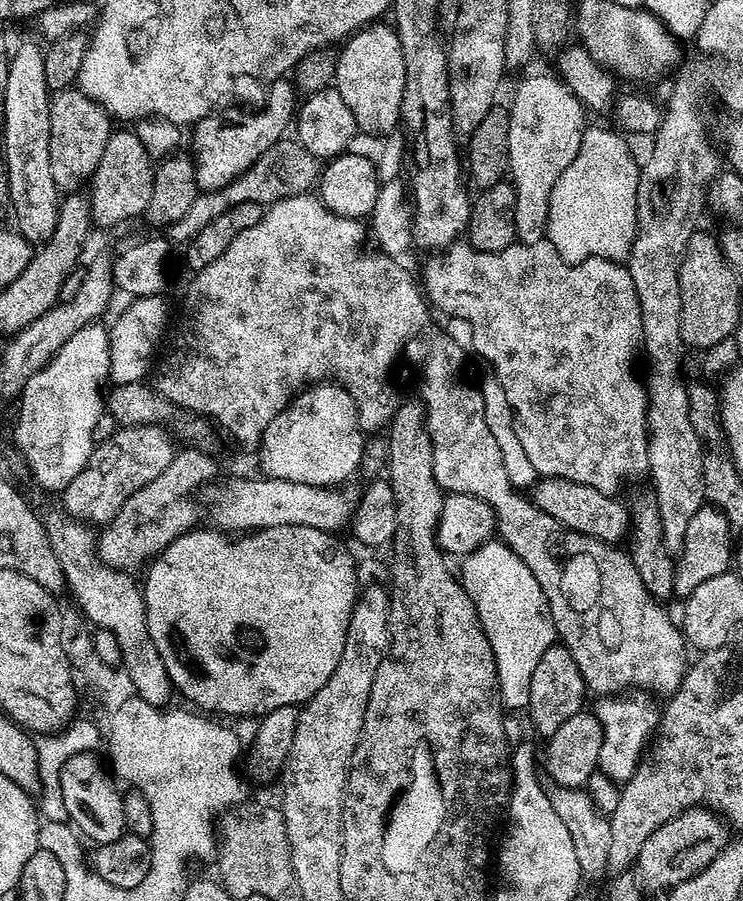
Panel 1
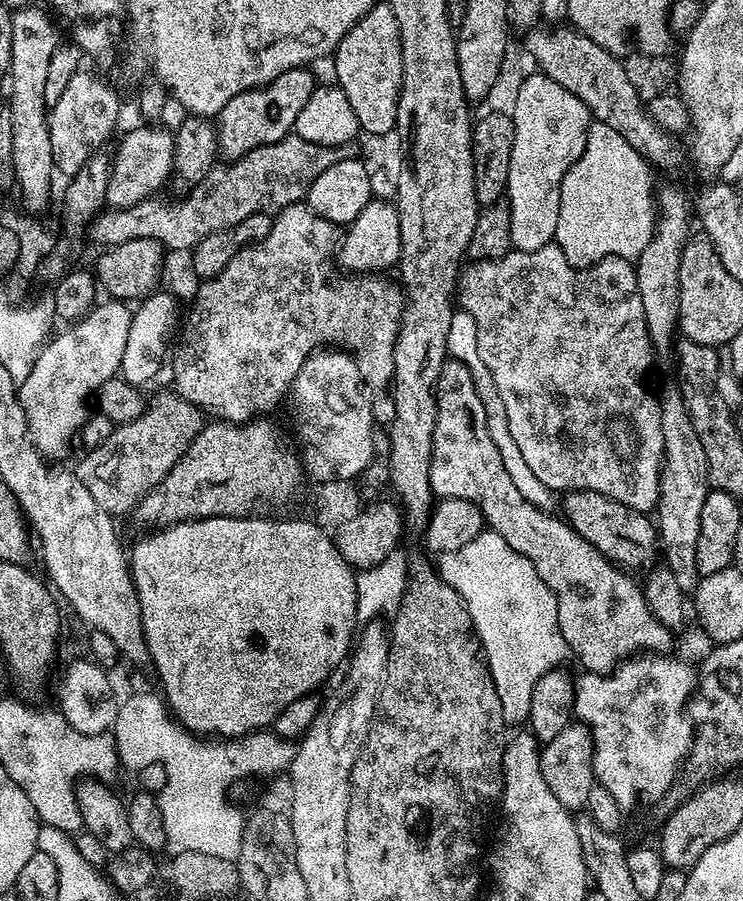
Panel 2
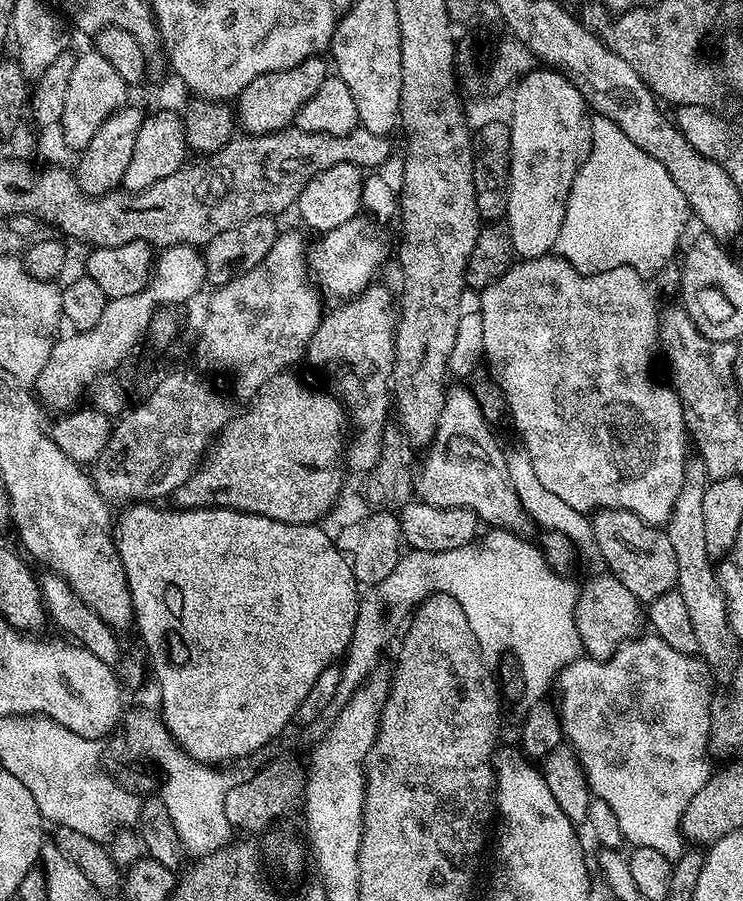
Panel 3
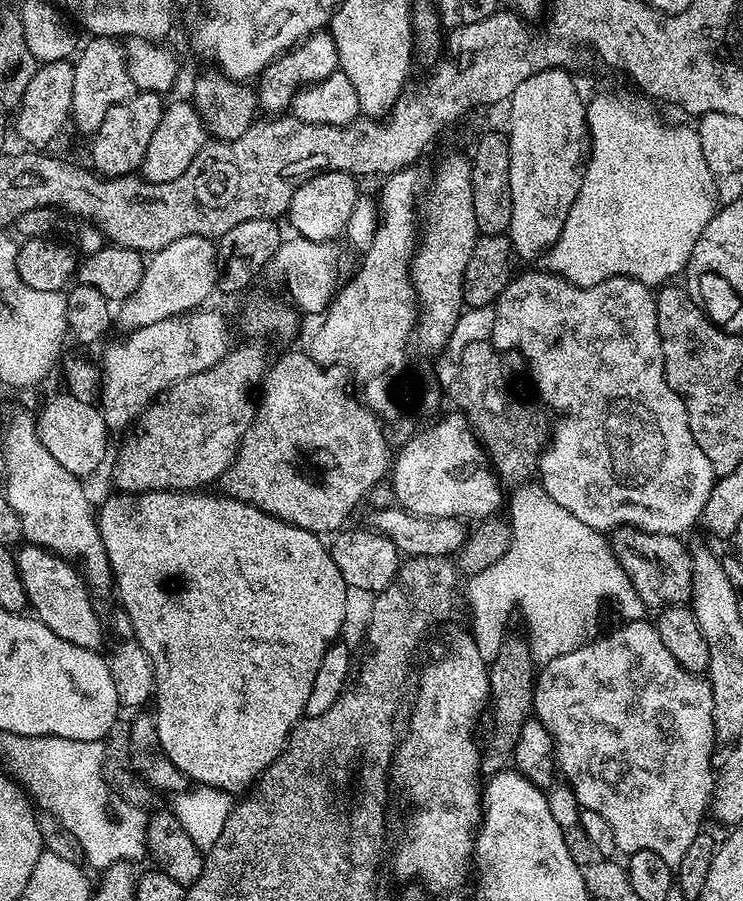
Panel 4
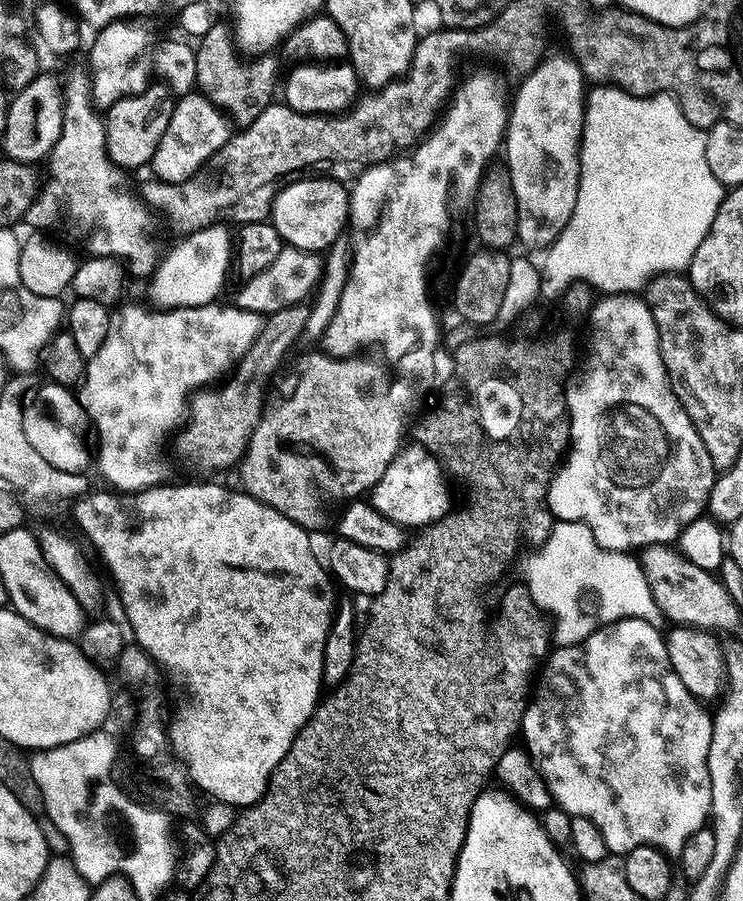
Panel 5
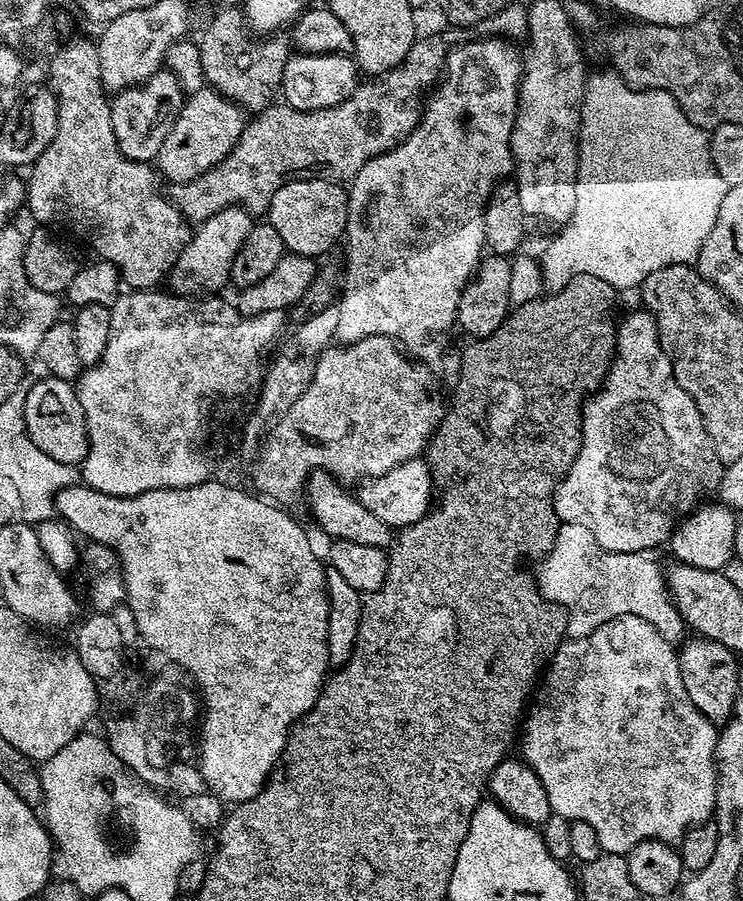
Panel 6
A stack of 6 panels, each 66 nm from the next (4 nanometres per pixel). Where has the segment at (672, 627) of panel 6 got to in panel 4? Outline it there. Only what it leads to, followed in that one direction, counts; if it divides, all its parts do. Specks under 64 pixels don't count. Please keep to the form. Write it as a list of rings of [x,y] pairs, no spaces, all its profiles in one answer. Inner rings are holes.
[[[539,483],[515,485],[506,512],[507,508],[512,520],[506,554],[498,562],[473,571],[468,580],[466,606],[476,614],[472,637],[479,637],[478,654],[485,662],[498,655],[497,641],[503,639],[505,613],[517,602],[523,605],[531,624],[536,655],[547,664],[558,654],[570,654],[570,650],[588,643],[600,607],[607,600],[616,603],[625,621],[645,619],[642,598],[638,598],[631,578],[622,570],[611,543],[586,522],[578,522],[570,510],[562,510]]]

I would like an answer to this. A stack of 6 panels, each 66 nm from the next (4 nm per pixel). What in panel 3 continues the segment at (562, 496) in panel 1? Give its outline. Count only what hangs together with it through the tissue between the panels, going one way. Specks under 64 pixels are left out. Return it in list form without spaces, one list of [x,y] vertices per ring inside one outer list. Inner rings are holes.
[[[601,508],[591,513],[590,523],[595,547],[600,547],[600,556],[608,567],[605,569],[616,576],[618,582],[622,582],[622,586],[626,586],[626,590],[630,590],[630,594],[634,594],[634,598],[640,601],[641,605],[647,606],[654,598],[676,588],[678,562],[674,559],[674,546],[670,546],[670,538],[663,527],[648,524],[638,518],[638,514],[621,508]]]

